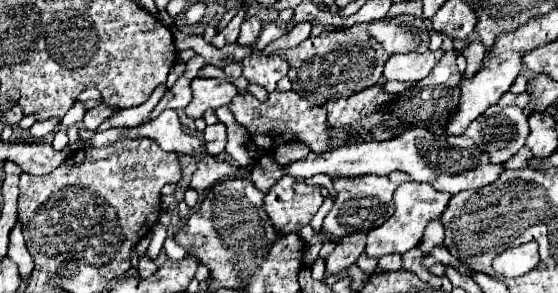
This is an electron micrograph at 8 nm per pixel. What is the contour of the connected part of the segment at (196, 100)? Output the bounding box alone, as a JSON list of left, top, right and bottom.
[185,77,237,119]

